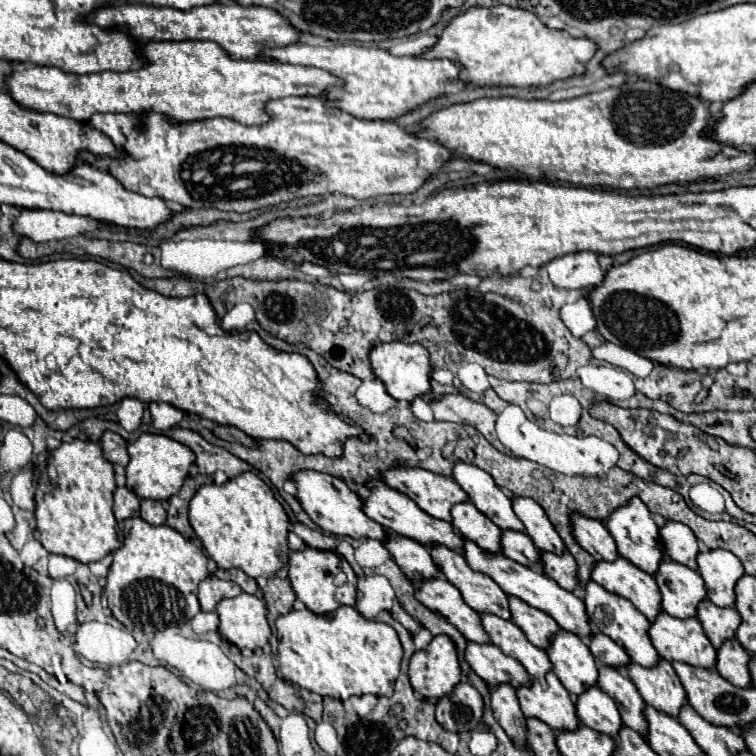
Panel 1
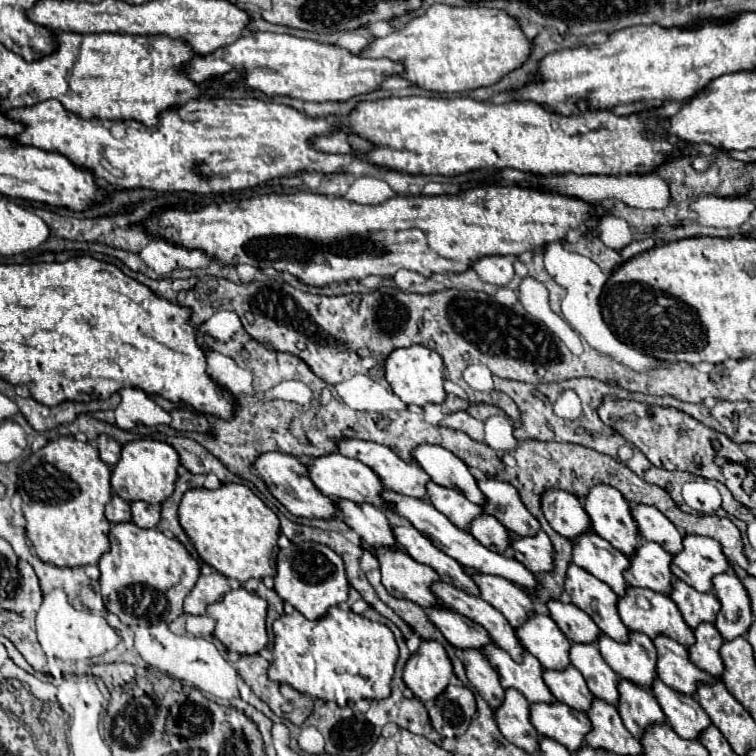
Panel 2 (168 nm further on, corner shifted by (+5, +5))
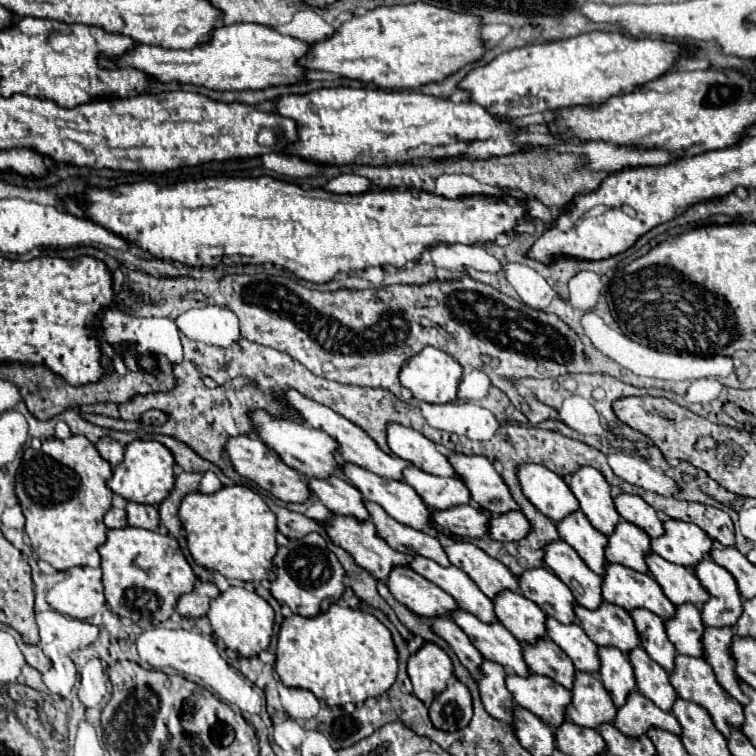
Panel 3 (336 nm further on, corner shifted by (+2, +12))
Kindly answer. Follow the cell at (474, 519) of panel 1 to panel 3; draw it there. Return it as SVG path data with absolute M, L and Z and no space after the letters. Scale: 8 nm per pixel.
M415 466L405 468L405 482L435 510L449 510L453 506L471 504L471 492L459 478L441 478L421 472Z

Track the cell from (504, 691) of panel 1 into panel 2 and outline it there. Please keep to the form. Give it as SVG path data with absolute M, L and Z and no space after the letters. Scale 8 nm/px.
M462 649L462 659L466 677L472 687L482 695L482 699L490 707L498 707L504 697L504 689L500 685L498 673L490 667L488 659L478 649Z

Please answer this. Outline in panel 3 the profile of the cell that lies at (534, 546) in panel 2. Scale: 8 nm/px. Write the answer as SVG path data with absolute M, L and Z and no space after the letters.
M509 512L491 516L489 536L499 542L519 542L531 532L531 524L523 512Z

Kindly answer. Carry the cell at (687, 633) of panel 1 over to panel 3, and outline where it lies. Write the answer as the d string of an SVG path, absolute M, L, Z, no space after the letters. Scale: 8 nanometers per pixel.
M609 564L603 584L603 598L625 610L645 608L663 620L675 616L675 604L663 594L661 586L649 574L621 568L621 564Z

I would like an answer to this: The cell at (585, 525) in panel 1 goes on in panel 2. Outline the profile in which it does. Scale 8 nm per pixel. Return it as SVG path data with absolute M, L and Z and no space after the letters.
M546 489L542 493L542 511L552 529L568 539L576 539L582 531L590 531L590 517L578 497L562 489Z

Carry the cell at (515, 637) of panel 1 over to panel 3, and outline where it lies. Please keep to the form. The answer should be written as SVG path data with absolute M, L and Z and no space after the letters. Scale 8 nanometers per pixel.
M415 556L415 560L411 562L411 570L415 570L423 578L445 590L449 596L455 598L459 608L471 612L479 620L487 624L499 622L493 610L493 602L479 590L479 586L465 572L461 572L461 568L455 566L445 568L429 558Z

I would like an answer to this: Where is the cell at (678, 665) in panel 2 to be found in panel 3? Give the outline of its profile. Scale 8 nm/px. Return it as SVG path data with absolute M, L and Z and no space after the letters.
M633 610L631 616L633 616L633 622L641 636L641 644L645 648L645 652L667 672L673 672L677 650L673 648L673 644L667 638L665 622L649 610Z

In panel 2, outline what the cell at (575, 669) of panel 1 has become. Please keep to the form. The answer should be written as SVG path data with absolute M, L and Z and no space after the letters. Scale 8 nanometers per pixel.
M530 615L514 633L522 647L530 651L544 669L564 669L570 663L570 641L548 615Z

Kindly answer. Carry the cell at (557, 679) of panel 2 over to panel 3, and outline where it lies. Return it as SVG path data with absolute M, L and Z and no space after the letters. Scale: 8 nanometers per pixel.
M543 638L537 644L525 644L525 662L529 664L529 670L541 676L551 678L553 682L565 686L567 690L573 688L575 680L575 668L573 662L553 640Z

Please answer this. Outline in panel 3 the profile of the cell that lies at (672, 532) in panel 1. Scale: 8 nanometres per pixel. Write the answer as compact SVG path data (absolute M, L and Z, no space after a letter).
M619 494L615 496L615 504L617 504L617 512L621 514L621 518L645 530L651 538L659 538L665 534L665 528L657 516L657 510L651 504L647 504L641 496Z

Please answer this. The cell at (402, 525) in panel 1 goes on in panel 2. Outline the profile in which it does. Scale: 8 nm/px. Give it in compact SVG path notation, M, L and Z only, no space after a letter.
M334 451L330 455L320 455L320 457L310 457L308 463L304 463L310 475L310 481L314 483L314 487L318 491L322 491L324 495L332 497L332 499L350 499L354 503L370 503L376 507L386 507L388 505L382 501L382 483L378 479L378 475L374 475L374 471L370 471L370 467L366 467L364 463L358 463L356 459L344 457L342 453Z

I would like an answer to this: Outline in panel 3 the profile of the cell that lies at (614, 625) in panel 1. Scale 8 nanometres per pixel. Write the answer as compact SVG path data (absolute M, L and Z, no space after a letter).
M563 540L547 546L545 566L549 566L569 586L581 606L597 610L603 604L603 578L589 570L587 564L577 556L577 552Z

